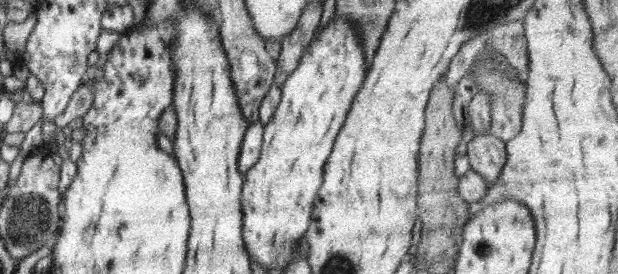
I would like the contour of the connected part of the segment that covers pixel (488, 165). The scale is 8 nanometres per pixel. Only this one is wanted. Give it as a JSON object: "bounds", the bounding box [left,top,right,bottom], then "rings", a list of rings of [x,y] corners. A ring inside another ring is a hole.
{"bounds":[466,131,506,188],"rings":[[[490,131],[475,135],[466,146],[471,169],[486,178],[489,188],[497,180],[505,164],[506,142]]]}

